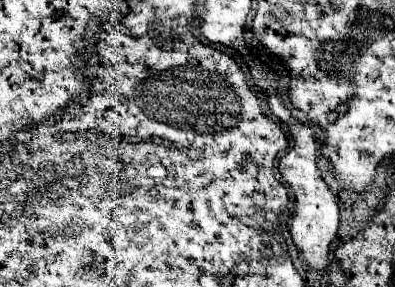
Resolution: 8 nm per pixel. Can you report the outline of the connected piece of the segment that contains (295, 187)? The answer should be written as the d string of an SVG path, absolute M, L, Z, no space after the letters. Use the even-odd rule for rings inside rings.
M266 92L268 105L272 114L280 121L289 124L291 136L293 136L293 148L283 156L283 178L289 182L293 194L295 194L295 208L293 208L293 242L295 246L307 254L307 262L313 268L325 268L327 266L327 252L329 244L333 242L337 228L339 228L339 204L337 198L331 194L327 182L323 180L323 172L319 168L319 154L321 154L321 142L317 140L315 128L305 126L297 118L293 118L291 110L285 108L281 100L281 92Z

